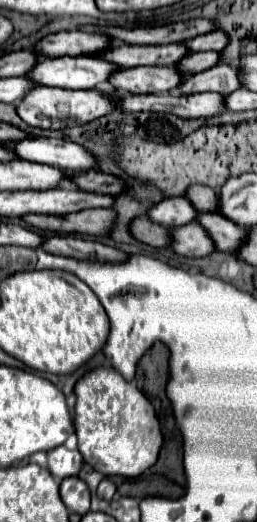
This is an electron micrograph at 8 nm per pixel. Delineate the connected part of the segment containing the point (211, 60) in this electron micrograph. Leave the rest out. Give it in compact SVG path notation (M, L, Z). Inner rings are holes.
M193 52L189 56L185 56L177 68L183 74L197 74L203 70L209 70L213 66L217 66L221 62L221 54L219 52Z

